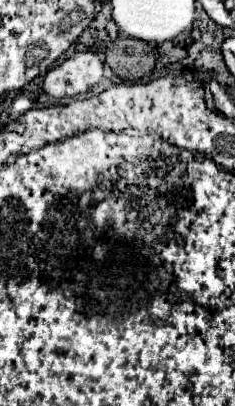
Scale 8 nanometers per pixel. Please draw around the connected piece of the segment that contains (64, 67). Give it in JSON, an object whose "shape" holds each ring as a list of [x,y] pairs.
{"shape":[[[79,52],[51,68],[43,78],[43,92],[53,98],[85,94],[103,76],[103,62],[93,52]]]}

